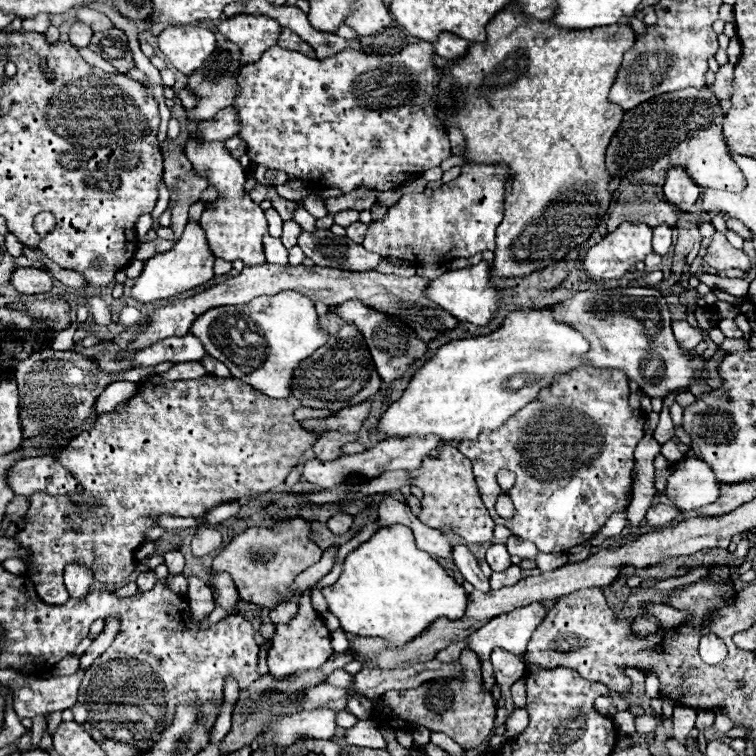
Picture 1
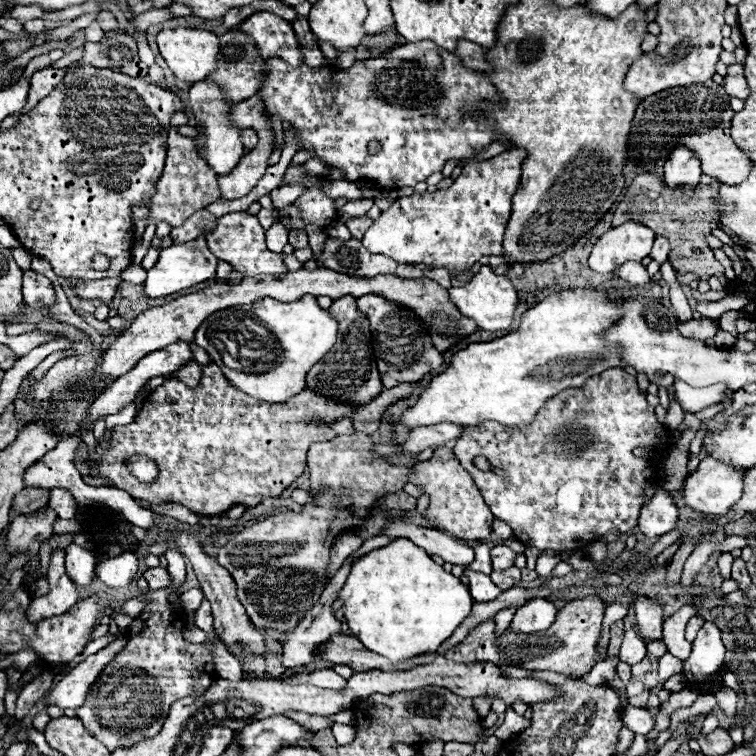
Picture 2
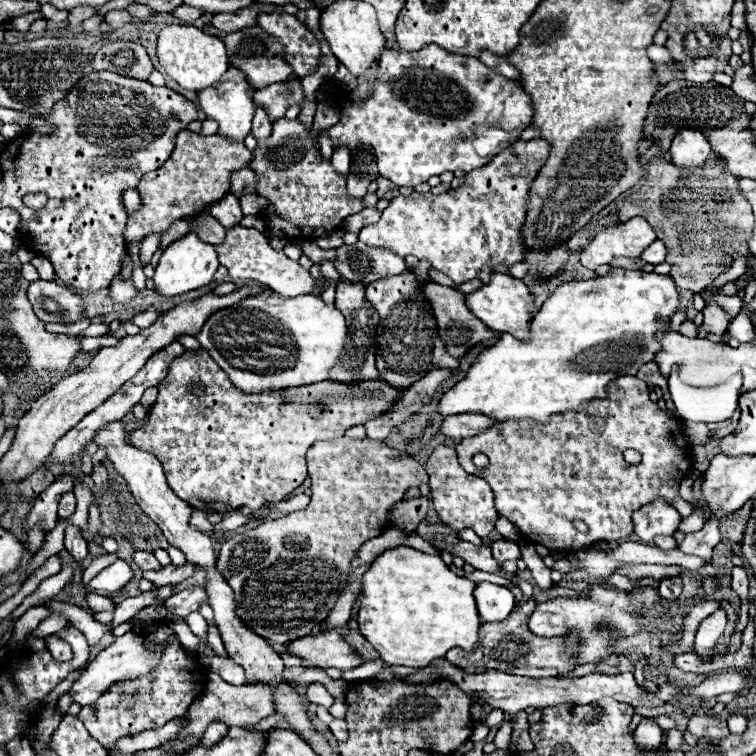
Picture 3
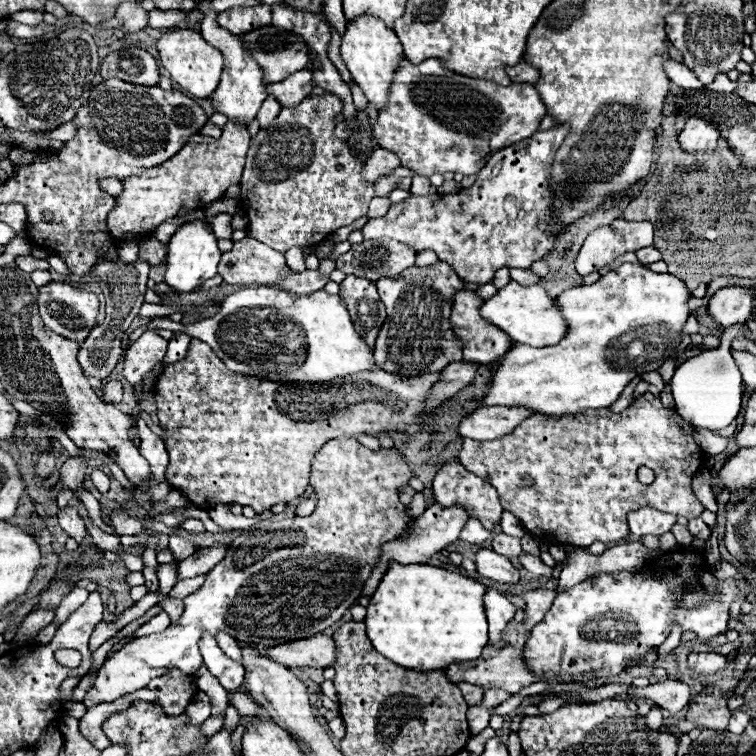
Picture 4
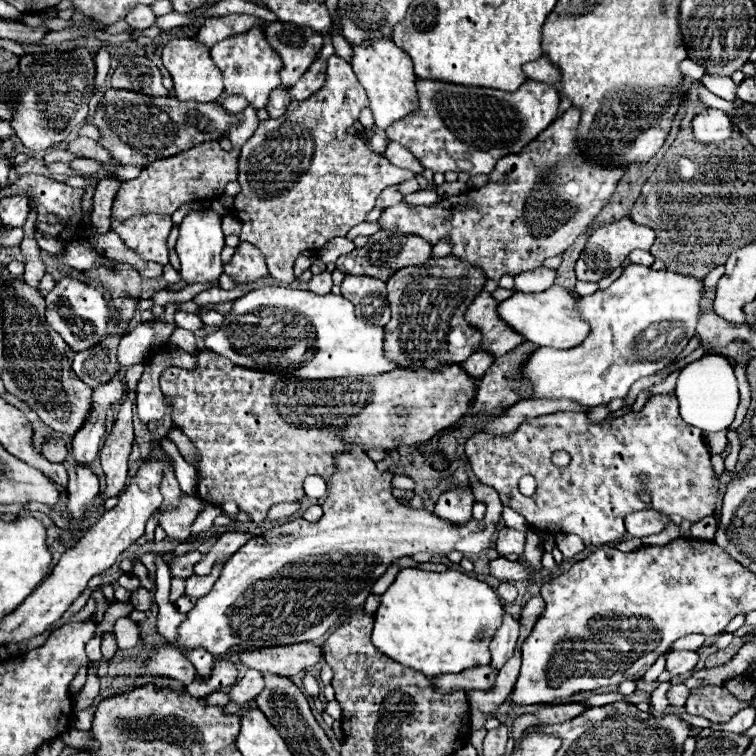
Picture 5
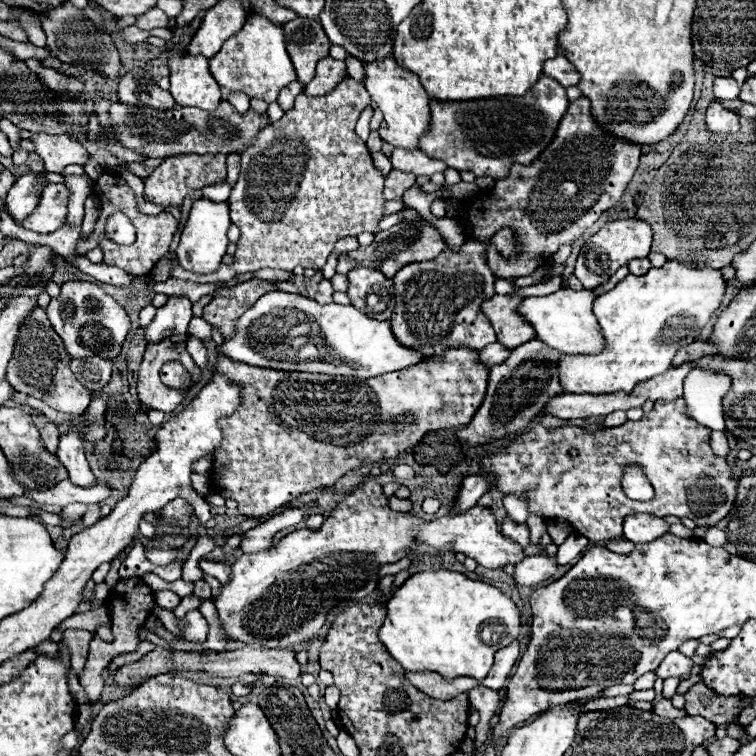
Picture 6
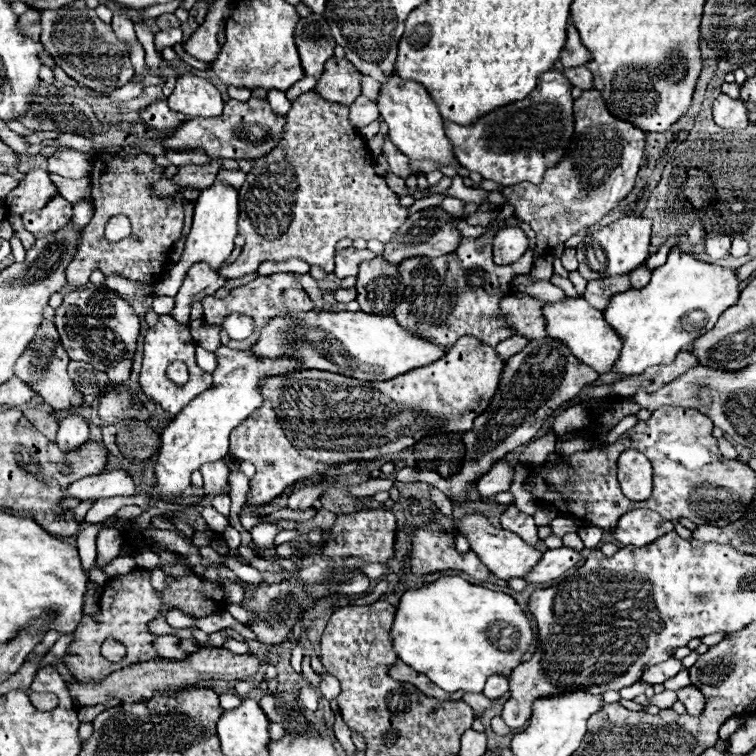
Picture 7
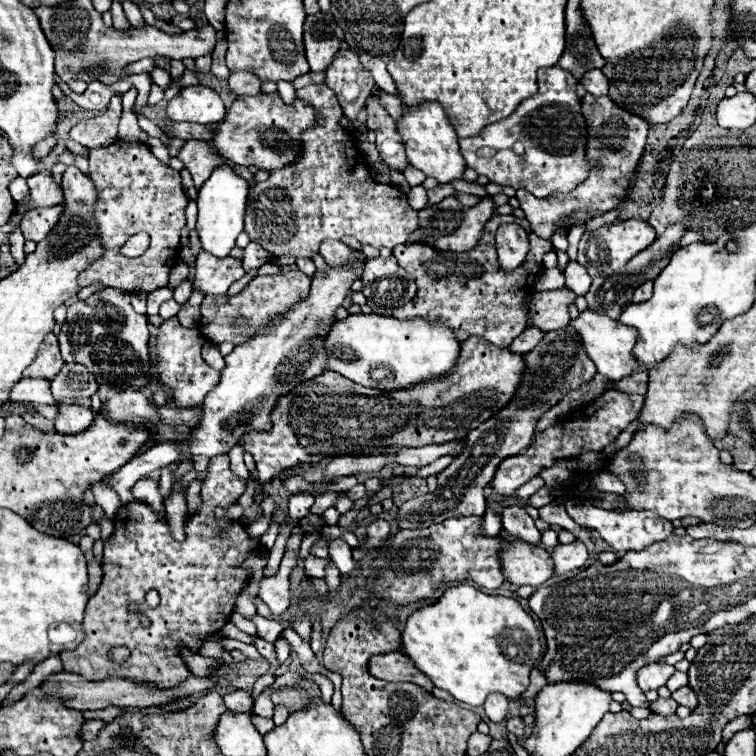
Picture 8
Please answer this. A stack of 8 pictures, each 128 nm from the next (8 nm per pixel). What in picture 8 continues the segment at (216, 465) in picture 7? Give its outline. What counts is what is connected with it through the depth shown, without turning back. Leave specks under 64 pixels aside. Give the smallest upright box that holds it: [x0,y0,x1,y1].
[60,454,266,690]

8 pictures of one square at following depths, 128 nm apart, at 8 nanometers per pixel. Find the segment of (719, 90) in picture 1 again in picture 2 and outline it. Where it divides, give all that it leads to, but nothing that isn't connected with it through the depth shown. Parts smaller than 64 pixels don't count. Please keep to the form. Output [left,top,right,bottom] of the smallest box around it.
[724,64,750,100]

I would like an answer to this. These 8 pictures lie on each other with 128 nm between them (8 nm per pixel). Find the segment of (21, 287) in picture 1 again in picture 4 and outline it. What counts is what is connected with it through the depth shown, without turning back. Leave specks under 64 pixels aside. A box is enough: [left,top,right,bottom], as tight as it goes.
[38,282,100,342]

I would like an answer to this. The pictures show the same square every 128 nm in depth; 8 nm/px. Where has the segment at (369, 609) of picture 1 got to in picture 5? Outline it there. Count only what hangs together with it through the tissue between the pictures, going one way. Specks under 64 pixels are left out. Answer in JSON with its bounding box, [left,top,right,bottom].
[372,568,506,676]

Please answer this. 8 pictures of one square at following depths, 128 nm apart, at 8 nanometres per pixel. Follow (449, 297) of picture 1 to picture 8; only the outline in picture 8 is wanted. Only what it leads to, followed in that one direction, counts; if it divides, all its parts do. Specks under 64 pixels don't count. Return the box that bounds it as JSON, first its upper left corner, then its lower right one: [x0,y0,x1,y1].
[572,310,644,380]

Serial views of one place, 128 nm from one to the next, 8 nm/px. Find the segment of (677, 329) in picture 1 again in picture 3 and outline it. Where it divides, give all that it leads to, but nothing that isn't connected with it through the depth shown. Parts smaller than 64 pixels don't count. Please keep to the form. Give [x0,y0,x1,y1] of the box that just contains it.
[698,304,730,338]

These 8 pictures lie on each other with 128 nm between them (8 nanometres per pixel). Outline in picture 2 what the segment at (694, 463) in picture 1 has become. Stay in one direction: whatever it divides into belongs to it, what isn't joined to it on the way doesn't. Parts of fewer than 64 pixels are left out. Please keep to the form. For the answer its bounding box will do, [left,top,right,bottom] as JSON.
[684,456,748,516]

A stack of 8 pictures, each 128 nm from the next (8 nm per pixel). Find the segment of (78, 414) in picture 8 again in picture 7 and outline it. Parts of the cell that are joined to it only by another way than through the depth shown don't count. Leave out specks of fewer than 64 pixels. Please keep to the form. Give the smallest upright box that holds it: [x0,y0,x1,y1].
[56,416,88,450]

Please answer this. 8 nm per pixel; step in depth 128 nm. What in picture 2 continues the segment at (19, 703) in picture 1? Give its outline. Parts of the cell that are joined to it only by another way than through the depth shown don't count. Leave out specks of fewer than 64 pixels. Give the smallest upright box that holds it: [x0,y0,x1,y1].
[46,632,126,708]

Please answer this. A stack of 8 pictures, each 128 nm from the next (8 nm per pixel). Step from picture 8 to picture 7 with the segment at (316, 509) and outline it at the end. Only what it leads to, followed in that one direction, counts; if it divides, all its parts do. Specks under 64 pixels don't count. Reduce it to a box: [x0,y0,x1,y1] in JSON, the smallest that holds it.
[262,508,317,523]

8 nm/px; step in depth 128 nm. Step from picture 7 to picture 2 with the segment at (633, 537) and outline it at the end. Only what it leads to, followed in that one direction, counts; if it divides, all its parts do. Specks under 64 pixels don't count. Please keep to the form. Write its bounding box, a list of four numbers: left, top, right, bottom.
[638,488,680,538]

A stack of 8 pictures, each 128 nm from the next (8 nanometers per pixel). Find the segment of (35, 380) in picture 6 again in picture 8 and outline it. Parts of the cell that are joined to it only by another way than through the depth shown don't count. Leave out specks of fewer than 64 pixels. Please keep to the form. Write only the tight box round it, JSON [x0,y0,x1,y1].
[24,334,64,380]

